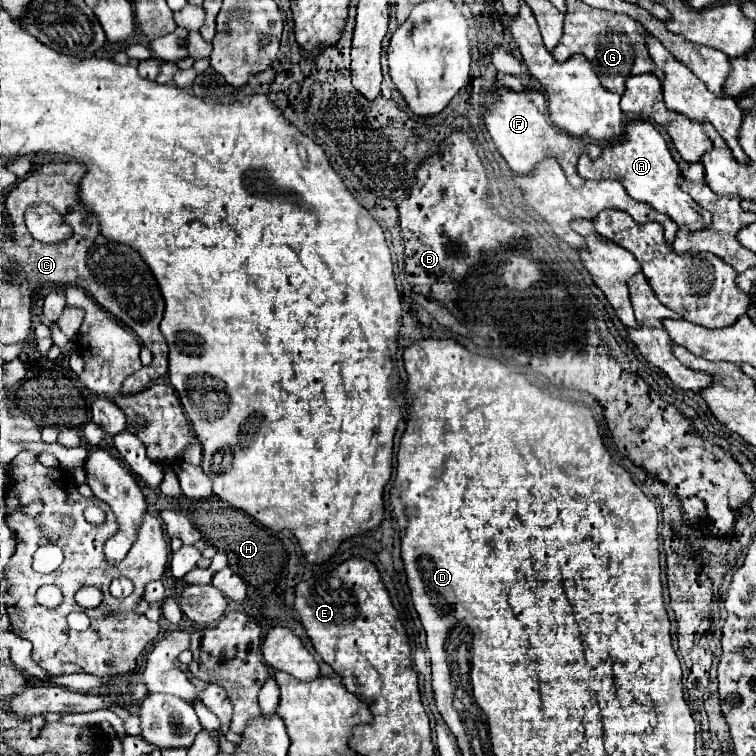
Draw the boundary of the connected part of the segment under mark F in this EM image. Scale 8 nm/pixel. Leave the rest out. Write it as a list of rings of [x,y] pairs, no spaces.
[[[498,87],[498,99],[486,107],[484,111],[484,125],[500,151],[500,155],[506,159],[510,169],[514,173],[530,173],[536,163],[540,163],[544,157],[556,157],[562,165],[568,183],[574,187],[580,187],[586,179],[582,179],[576,173],[576,161],[580,153],[588,153],[592,159],[600,155],[600,147],[596,143],[584,143],[580,137],[570,137],[568,133],[556,129],[550,123],[550,117],[546,113],[546,99],[540,91],[524,89],[524,91],[512,91]]]

